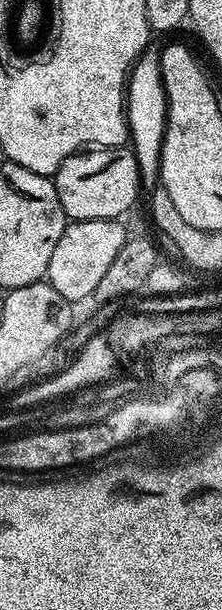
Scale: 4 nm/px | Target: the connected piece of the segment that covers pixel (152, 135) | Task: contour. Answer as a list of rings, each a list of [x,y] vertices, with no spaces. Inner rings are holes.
[[[144,51],[135,61],[125,85],[125,115],[129,129],[129,144],[135,153],[135,161],[139,163],[139,174],[144,185],[154,185],[159,176],[163,130],[167,127],[167,95],[163,89],[163,75],[159,69],[159,52],[151,51]]]

